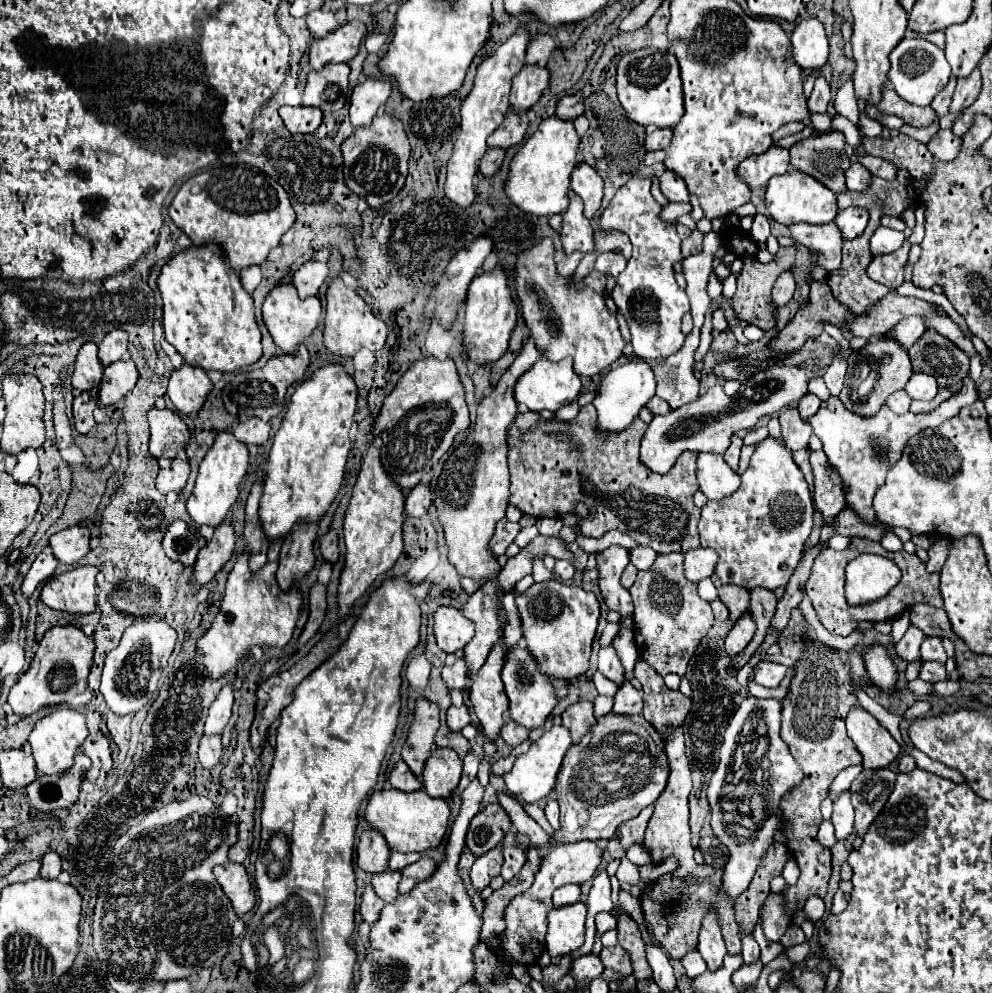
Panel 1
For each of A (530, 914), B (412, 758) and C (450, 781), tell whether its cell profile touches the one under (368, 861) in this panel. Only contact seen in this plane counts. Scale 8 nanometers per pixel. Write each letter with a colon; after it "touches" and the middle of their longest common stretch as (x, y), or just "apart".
A: apart
B: apart
C: apart

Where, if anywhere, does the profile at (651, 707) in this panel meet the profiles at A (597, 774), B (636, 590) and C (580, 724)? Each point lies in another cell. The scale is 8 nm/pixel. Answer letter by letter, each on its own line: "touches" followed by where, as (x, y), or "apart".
A: touches (652, 724)
B: touches (651, 667)
C: apart

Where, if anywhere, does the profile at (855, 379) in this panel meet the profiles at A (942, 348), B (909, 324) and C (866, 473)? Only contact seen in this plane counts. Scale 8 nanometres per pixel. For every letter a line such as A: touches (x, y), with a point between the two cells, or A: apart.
A: touches (909, 360)
B: touches (895, 341)
C: touches (856, 413)

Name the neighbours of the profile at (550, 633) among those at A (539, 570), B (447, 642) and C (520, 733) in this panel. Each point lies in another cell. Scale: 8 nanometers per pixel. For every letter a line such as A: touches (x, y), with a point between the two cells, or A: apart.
A: touches (545, 580)
B: apart
C: apart

